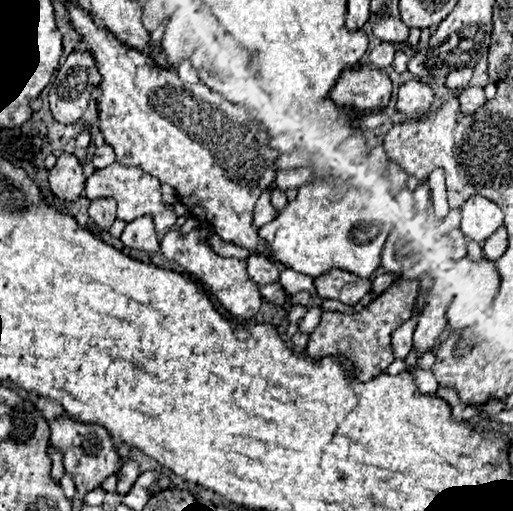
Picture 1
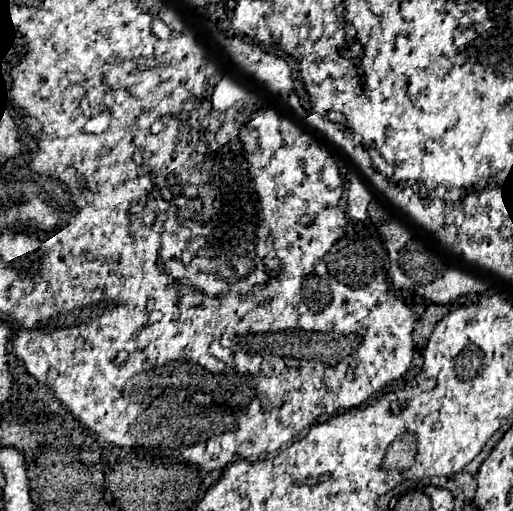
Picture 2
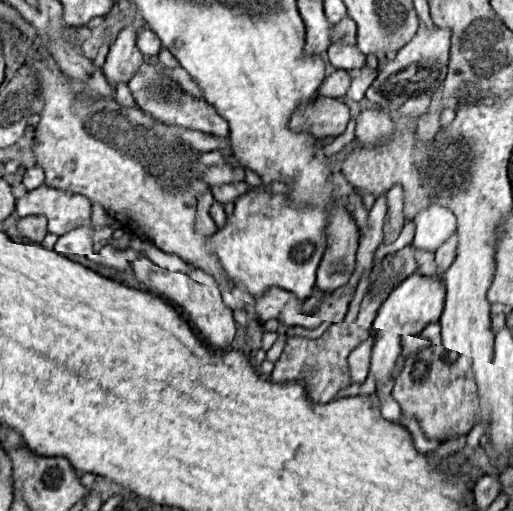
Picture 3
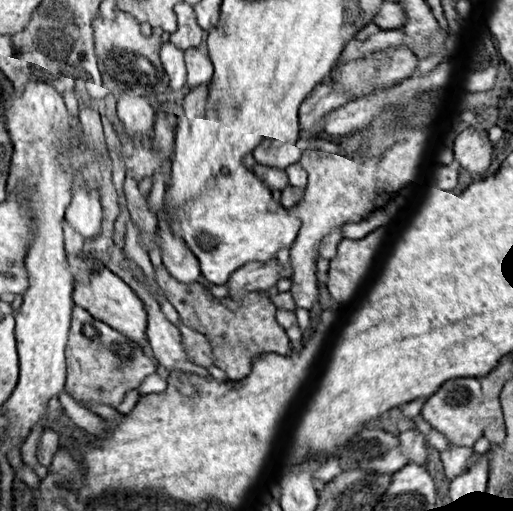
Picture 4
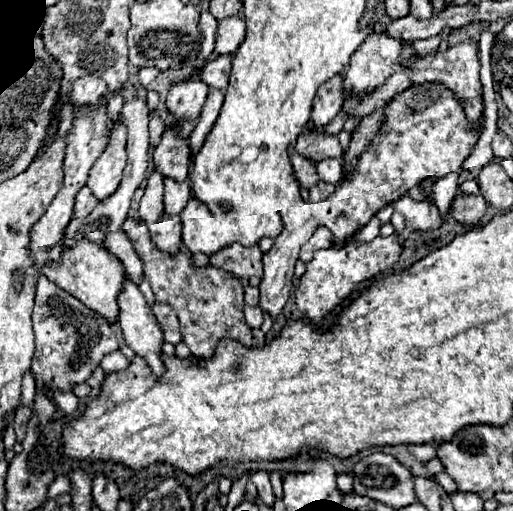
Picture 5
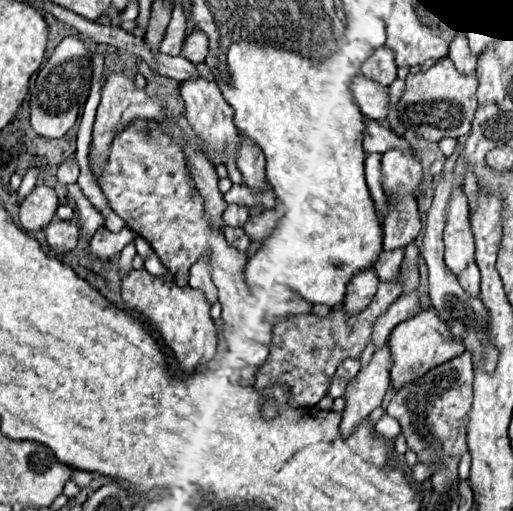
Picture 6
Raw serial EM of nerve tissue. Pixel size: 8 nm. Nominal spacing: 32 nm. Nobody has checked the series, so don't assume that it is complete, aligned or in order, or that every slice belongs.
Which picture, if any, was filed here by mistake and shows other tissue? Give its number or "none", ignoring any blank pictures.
2

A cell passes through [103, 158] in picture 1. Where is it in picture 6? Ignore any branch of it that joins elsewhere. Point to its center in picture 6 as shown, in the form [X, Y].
[68, 172]

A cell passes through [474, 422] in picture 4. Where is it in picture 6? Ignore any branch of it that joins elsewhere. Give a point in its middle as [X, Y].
[26, 473]

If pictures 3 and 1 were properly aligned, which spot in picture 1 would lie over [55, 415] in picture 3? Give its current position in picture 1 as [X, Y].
[91, 389]

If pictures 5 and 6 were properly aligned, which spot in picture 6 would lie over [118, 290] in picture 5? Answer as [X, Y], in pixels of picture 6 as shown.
[395, 353]

